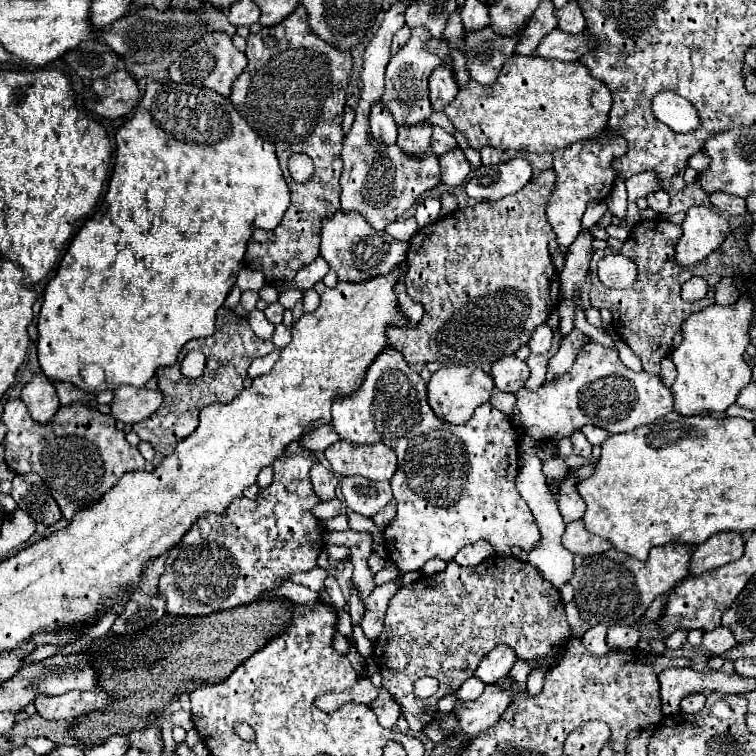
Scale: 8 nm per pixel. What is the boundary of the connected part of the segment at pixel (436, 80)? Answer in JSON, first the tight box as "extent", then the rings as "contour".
{"extent":[430,65,458,111],"contour":[[[438,65],[430,75],[430,101],[434,111],[442,111],[442,107],[458,93],[458,83],[454,79],[454,71],[450,69],[450,65]]]}

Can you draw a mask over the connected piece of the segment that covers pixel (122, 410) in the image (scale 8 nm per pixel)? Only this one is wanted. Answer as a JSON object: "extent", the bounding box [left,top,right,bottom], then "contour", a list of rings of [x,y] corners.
{"extent":[110,385,164,425],"contour":[[[124,385],[114,391],[114,401],[110,403],[112,409],[110,415],[122,423],[132,425],[156,413],[160,403],[164,403],[164,395],[160,395],[158,389],[148,391],[148,389],[136,389]]]}

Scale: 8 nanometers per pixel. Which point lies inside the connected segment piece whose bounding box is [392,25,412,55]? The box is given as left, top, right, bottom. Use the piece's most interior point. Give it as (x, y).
(401, 38)

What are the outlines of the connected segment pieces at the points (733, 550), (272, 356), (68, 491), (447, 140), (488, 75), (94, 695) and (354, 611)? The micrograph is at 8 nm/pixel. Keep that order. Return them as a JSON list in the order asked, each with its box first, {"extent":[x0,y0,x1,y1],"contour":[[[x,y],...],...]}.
[{"extent":[688,533,744,577],"contour":[[[716,533],[708,541],[700,543],[690,557],[690,573],[688,577],[702,575],[710,569],[722,567],[740,559],[744,553],[744,539],[740,533]]]},{"extent":[248,351,280,379],"contour":[[[272,351],[272,353],[264,355],[264,357],[254,359],[252,365],[250,365],[250,369],[248,369],[248,375],[254,379],[254,377],[260,377],[260,375],[268,373],[274,367],[274,363],[278,361],[278,355],[280,355],[280,351]]]},{"extent":[2,399,154,521],"contour":[[[14,399],[4,405],[2,423],[8,427],[4,439],[6,465],[16,473],[34,471],[48,481],[52,497],[66,521],[72,521],[78,509],[94,505],[124,473],[154,469],[154,465],[140,455],[138,447],[132,447],[124,439],[124,431],[116,429],[116,421],[110,415],[102,415],[84,403],[60,407],[50,425],[40,425],[30,417],[22,399]]]},{"extent":[432,125,456,155],"contour":[[[432,125],[432,151],[436,153],[436,155],[442,155],[442,153],[448,153],[448,151],[452,151],[454,147],[456,147],[456,139],[454,139],[454,135],[450,135],[450,133],[446,133],[442,127],[438,127],[438,125]]]},{"extent":[460,25,520,85],"contour":[[[490,25],[480,31],[466,31],[460,51],[466,59],[468,77],[482,85],[492,85],[506,59],[514,53],[520,35],[520,31],[516,35],[496,35]]]},{"extent":[34,691,112,719],"contour":[[[68,691],[58,697],[38,695],[34,705],[44,719],[78,719],[92,711],[104,709],[110,701],[112,695],[106,691]]]},{"extent":[350,587,364,625],"contour":[[[352,587],[352,595],[350,595],[350,617],[352,619],[352,625],[360,625],[362,615],[364,615],[364,605],[362,605],[358,593]]]}]

